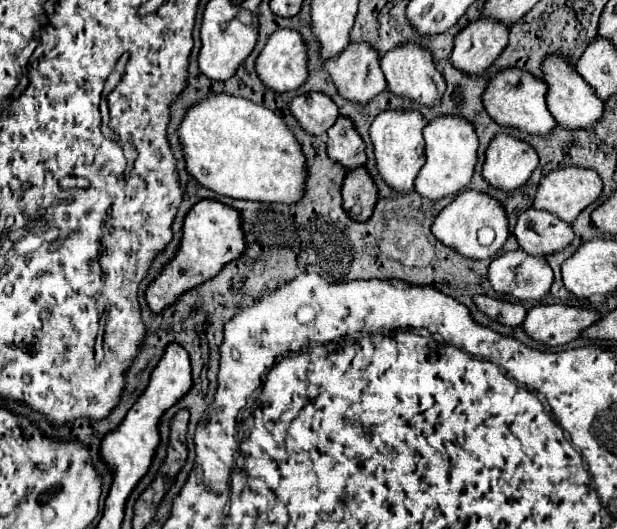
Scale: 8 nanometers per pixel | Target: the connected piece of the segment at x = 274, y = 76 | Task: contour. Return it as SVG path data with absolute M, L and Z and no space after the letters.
M296 30L274 32L256 58L256 74L268 90L278 94L300 88L308 76L300 34Z

